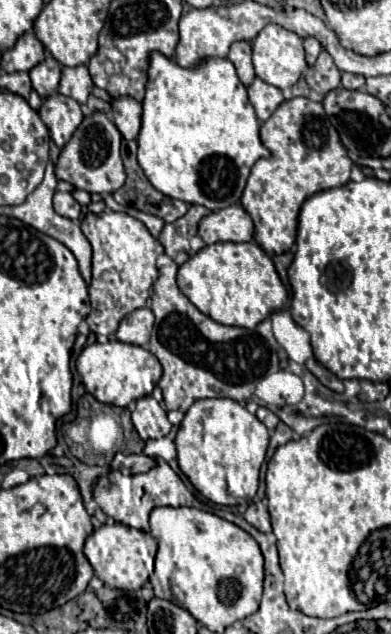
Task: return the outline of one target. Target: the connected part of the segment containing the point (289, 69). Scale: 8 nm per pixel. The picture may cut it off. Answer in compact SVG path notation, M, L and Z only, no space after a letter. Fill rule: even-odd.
M278 24L264 26L264 30L260 30L260 34L252 40L252 62L254 62L256 76L280 90L292 88L308 66L304 60L302 38Z

